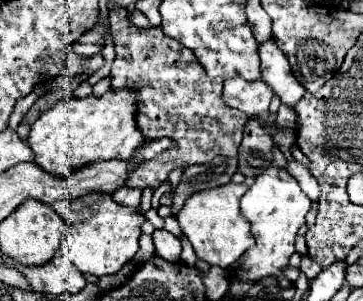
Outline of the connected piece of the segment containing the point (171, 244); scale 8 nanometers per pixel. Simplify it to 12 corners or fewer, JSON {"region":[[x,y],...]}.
{"region":[[153,231],[155,253],[177,261],[181,243],[169,231]]}

